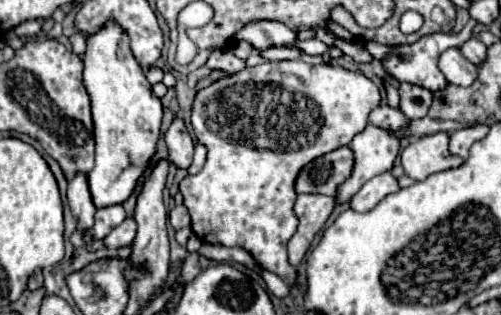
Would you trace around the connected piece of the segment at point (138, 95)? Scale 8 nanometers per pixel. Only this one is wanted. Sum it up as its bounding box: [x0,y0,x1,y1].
[84,23,162,207]

